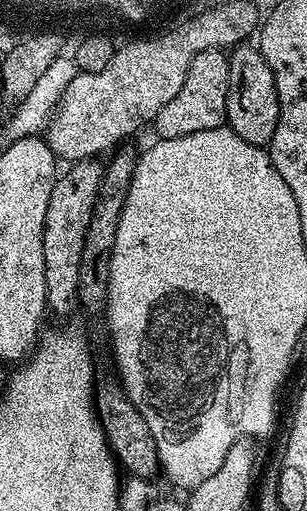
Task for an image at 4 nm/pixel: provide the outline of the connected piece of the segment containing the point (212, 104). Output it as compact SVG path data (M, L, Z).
M210 48L189 66L189 74L185 74L185 82L173 98L173 102L165 105L165 110L157 114L153 121L155 136L161 140L169 138L185 138L185 134L197 134L197 130L213 130L227 124L227 99L229 98L229 70L231 61L226 51Z

